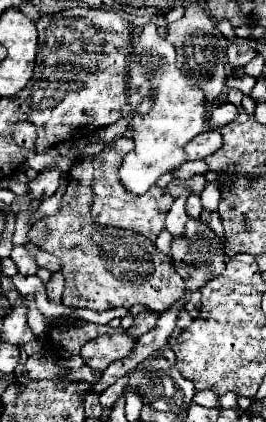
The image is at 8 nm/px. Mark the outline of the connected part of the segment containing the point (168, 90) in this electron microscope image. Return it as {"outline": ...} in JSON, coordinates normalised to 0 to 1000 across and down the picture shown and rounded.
{"outline":[[[553,55],[538,64],[530,83],[500,92],[500,111],[500,135],[485,135],[485,249],[523,249],[545,225],[575,225],[583,244],[553,273],[523,273],[515,258],[492,263],[508,353],[462,372],[447,424],[485,457],[538,462],[605,415],[703,386],[695,344],[771,310],[771,235],[763,216],[748,206],[718,206],[658,159],[658,116],[590,78],[583,55]]]}

